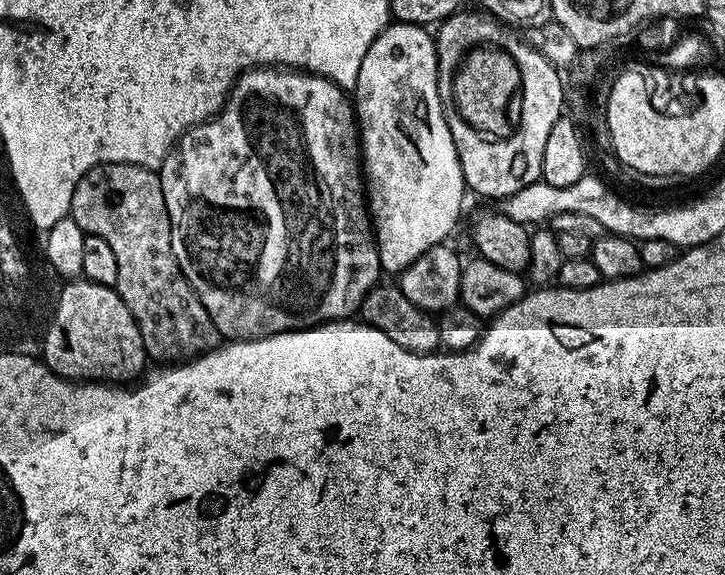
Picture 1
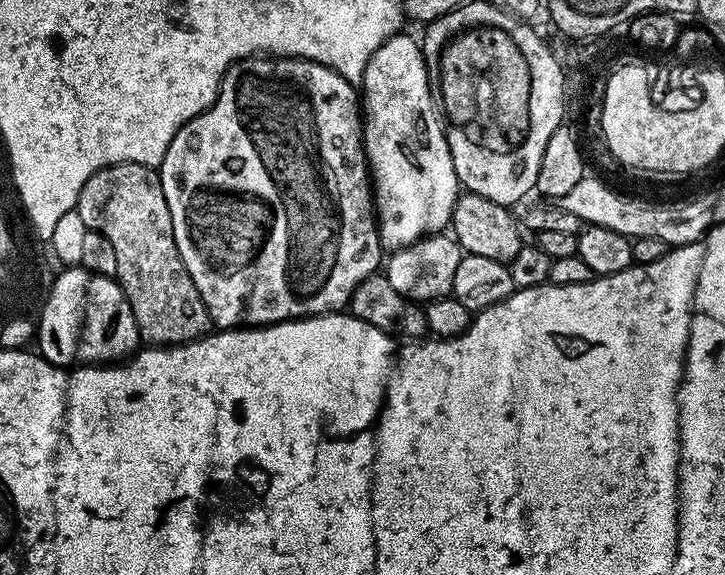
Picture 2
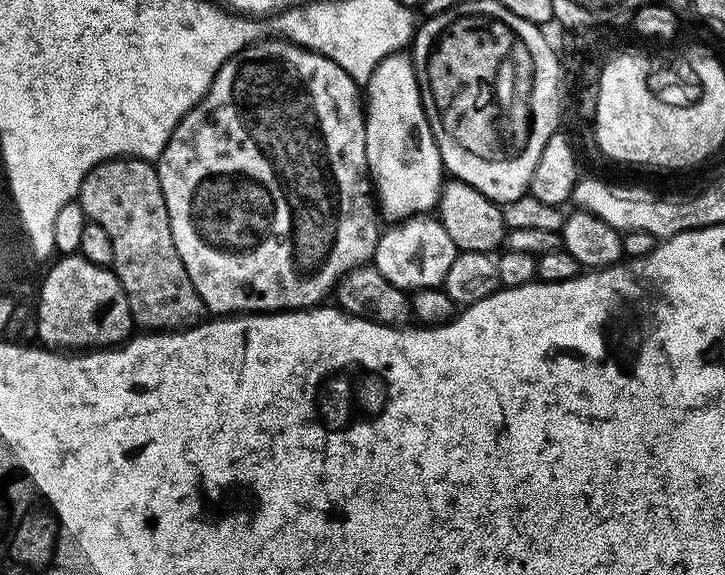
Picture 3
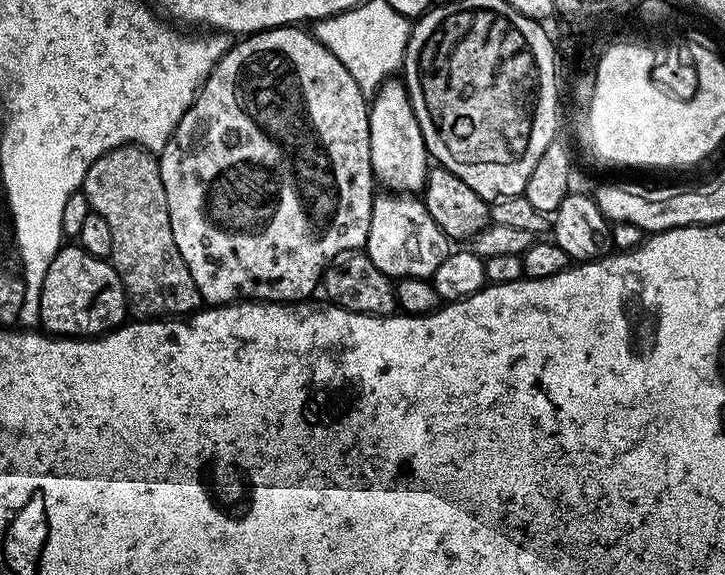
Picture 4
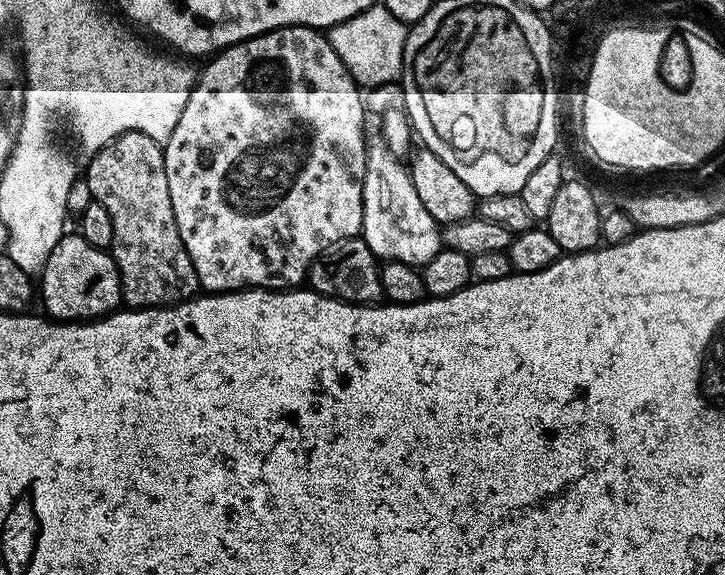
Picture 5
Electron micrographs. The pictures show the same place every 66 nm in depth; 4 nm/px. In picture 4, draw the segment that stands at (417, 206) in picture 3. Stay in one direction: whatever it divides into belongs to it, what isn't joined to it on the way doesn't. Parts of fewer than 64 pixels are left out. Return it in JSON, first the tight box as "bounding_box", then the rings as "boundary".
{"bounding_box":[368,82,430,194],"boundary":[[[385,82],[376,89],[374,99],[370,104],[368,121],[370,122],[370,158],[372,159],[372,174],[377,181],[385,184],[385,189],[396,194],[416,194],[421,191],[430,171],[428,148],[422,138],[422,130],[418,126],[418,118],[412,109],[408,90],[403,83]]]}

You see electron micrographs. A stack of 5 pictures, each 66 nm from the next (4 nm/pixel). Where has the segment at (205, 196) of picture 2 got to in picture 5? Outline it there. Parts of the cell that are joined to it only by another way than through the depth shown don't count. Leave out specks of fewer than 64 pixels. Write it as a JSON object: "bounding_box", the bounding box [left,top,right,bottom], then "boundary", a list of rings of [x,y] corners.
{"bounding_box":[162,24,368,294],"boundary":[[[293,24],[290,28],[275,28],[272,32],[263,32],[261,36],[251,36],[250,39],[243,40],[240,44],[232,44],[219,54],[213,55],[205,64],[208,65],[205,66],[204,72],[202,68],[196,85],[192,87],[192,93],[188,96],[186,110],[182,110],[182,118],[178,118],[178,126],[174,126],[174,134],[170,134],[170,138],[162,146],[164,149],[164,165],[166,166],[166,186],[170,186],[170,202],[174,206],[174,222],[178,222],[178,234],[186,246],[186,254],[190,254],[190,262],[198,274],[198,282],[201,289],[205,293],[211,294],[214,292],[238,292],[245,288],[287,290],[301,287],[305,283],[308,267],[320,257],[322,250],[326,250],[326,246],[351,236],[360,236],[362,232],[362,186],[364,185],[364,175],[366,174],[368,140],[366,135],[364,136],[364,100],[360,97],[361,89],[346,70],[342,58],[338,58],[338,54],[328,40],[327,35],[323,31],[306,28],[302,24]]]}

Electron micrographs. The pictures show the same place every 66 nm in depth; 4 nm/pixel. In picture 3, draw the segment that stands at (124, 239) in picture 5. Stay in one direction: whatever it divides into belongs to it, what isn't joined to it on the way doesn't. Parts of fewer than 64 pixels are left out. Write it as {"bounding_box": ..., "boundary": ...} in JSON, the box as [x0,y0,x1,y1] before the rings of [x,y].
{"bounding_box":[78,158,206,330],"boundary":[[[117,158],[104,160],[86,178],[80,187],[78,203],[82,206],[85,217],[91,223],[102,226],[114,242],[114,262],[111,269],[118,282],[122,282],[122,290],[126,290],[126,302],[130,302],[132,323],[140,330],[179,330],[193,328],[205,319],[206,309],[198,290],[194,290],[194,282],[190,282],[190,274],[186,274],[186,266],[182,266],[182,258],[178,254],[178,246],[174,246],[174,238],[170,230],[170,214],[166,210],[166,198],[162,194],[162,186],[158,182],[155,163],[135,158]]]}

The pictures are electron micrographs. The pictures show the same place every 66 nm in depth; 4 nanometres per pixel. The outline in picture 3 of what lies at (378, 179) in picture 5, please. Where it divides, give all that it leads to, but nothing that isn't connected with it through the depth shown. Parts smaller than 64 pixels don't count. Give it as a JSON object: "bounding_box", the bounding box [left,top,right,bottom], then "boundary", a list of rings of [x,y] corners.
{"bounding_box":[374,214,457,290],"boundary":[[[428,214],[401,219],[393,228],[385,227],[376,247],[374,266],[394,286],[405,290],[439,288],[444,283],[450,266],[454,264],[457,249],[450,242],[450,234],[441,226],[439,219]]]}

